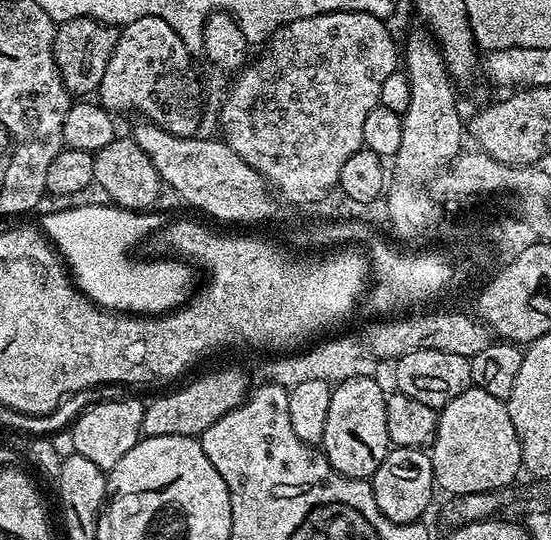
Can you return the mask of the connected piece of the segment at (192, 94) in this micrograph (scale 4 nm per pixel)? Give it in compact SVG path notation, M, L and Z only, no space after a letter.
M141 16L141 20L133 20L119 30L113 56L109 56L109 64L105 64L105 76L101 76L97 101L104 110L136 110L146 121L154 122L165 132L173 132L173 136L194 138L200 133L199 125L203 122L203 86L191 62L193 56L185 48L181 36L177 36L177 32L173 32L163 18Z

